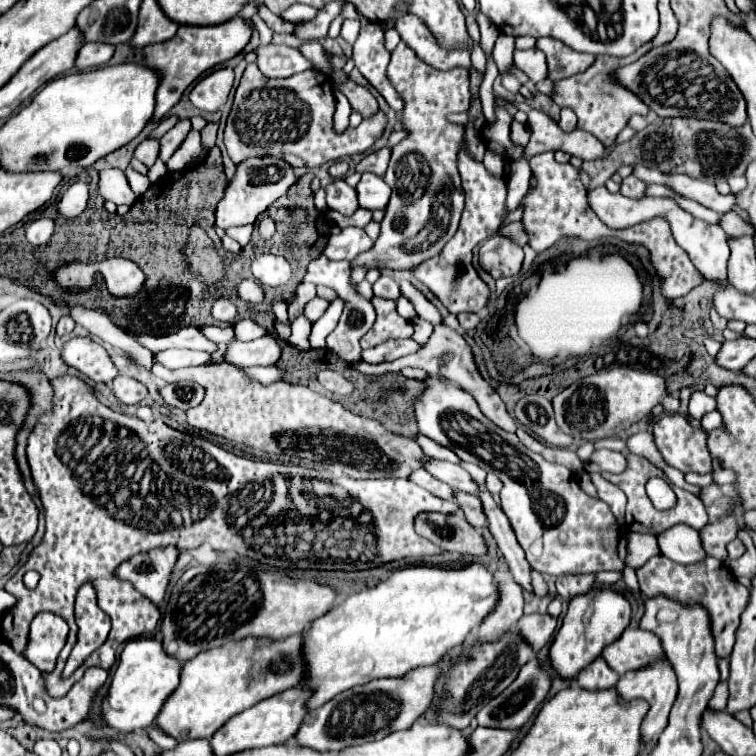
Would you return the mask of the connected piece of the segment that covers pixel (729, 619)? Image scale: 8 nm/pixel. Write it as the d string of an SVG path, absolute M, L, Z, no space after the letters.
M659 554L649 559L642 567L635 569L641 593L645 597L663 595L667 599L673 599L681 605L701 605L709 611L711 619L711 633L715 639L715 653L721 659L727 659L735 645L735 635L739 629L739 619L743 613L743 607L747 607L749 589L743 587L727 569L727 565L719 559L707 557L703 563L695 565L679 565L665 556Z

